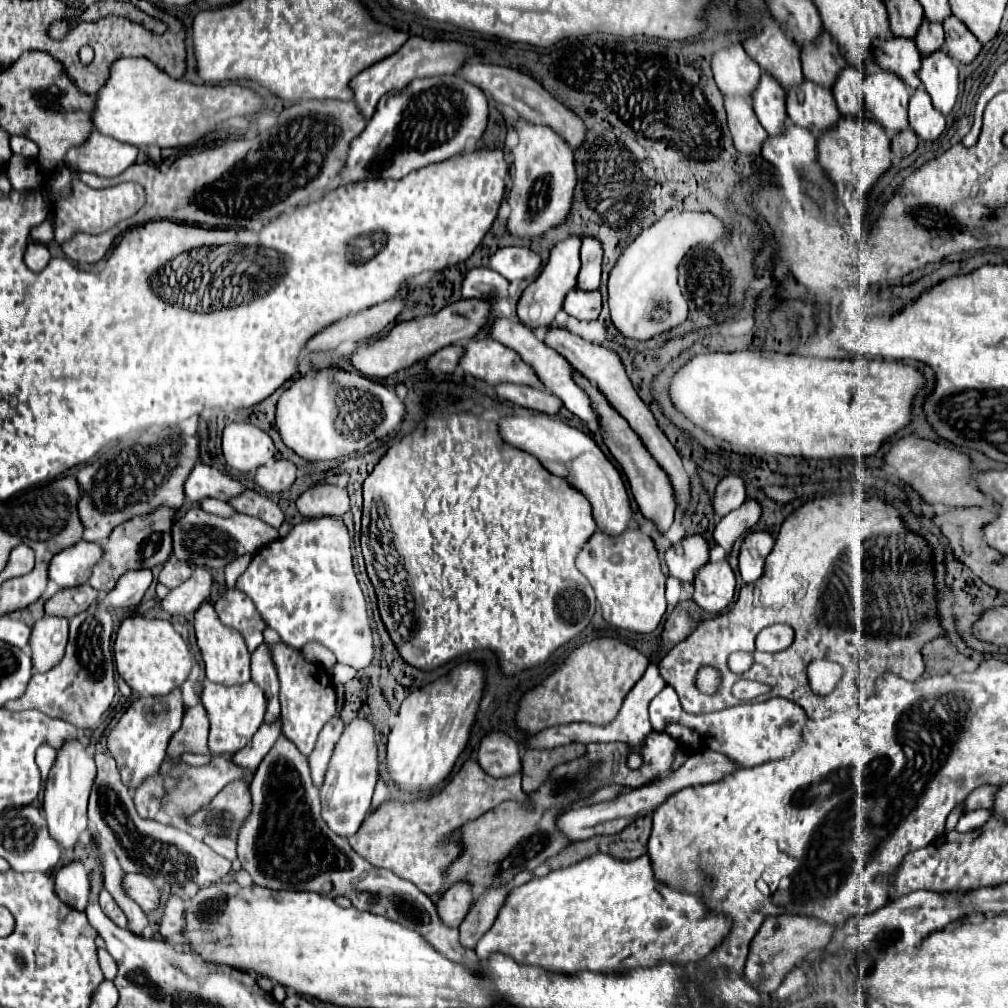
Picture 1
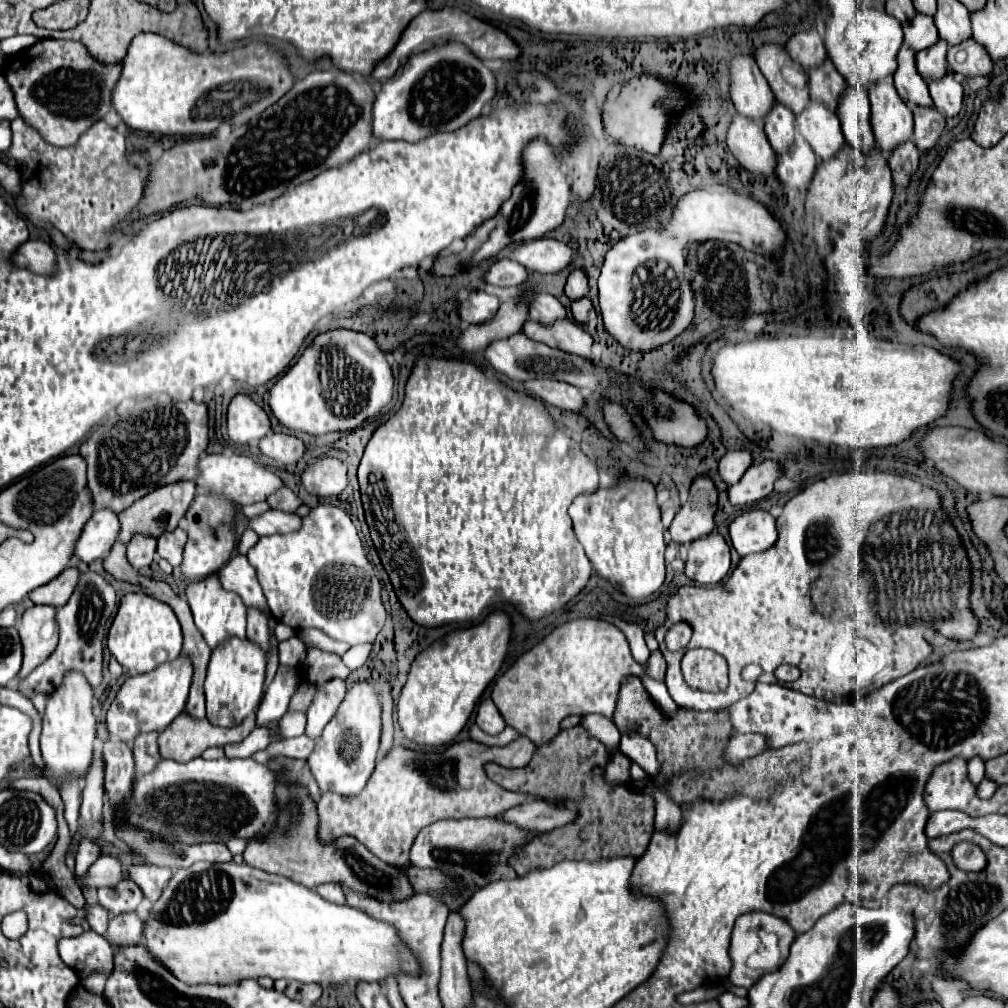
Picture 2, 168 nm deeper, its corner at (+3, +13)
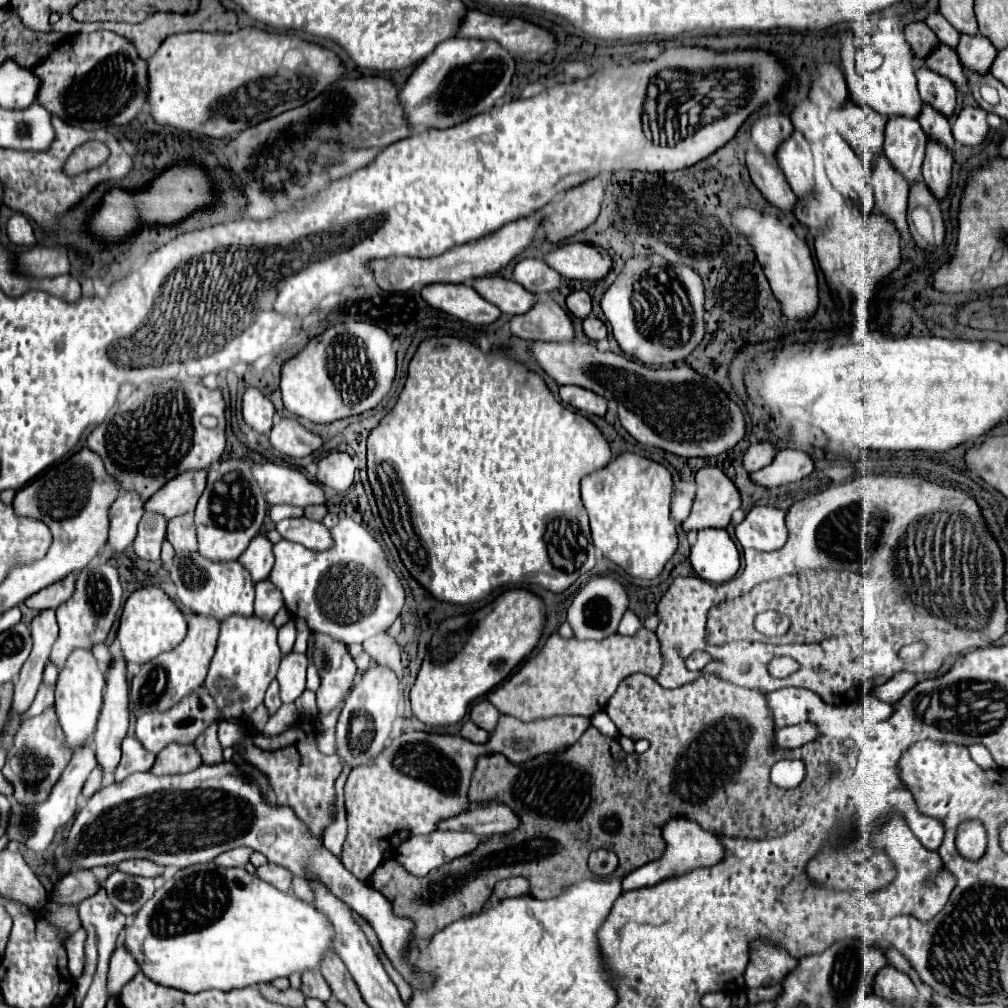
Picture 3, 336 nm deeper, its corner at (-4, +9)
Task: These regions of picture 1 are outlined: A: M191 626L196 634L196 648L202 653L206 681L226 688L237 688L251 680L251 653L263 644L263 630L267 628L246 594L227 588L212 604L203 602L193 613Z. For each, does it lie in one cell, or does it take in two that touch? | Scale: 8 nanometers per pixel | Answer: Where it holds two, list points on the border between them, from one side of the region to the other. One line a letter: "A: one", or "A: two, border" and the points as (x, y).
A: two, border (213, 604), (212, 606), (217, 614), (217, 618), (224, 625), (238, 633), (250, 653)

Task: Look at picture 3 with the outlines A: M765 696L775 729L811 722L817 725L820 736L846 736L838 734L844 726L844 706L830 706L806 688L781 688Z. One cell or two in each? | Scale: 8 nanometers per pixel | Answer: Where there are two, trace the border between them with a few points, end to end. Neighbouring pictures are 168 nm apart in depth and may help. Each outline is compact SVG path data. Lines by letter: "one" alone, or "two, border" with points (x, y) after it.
A: one

